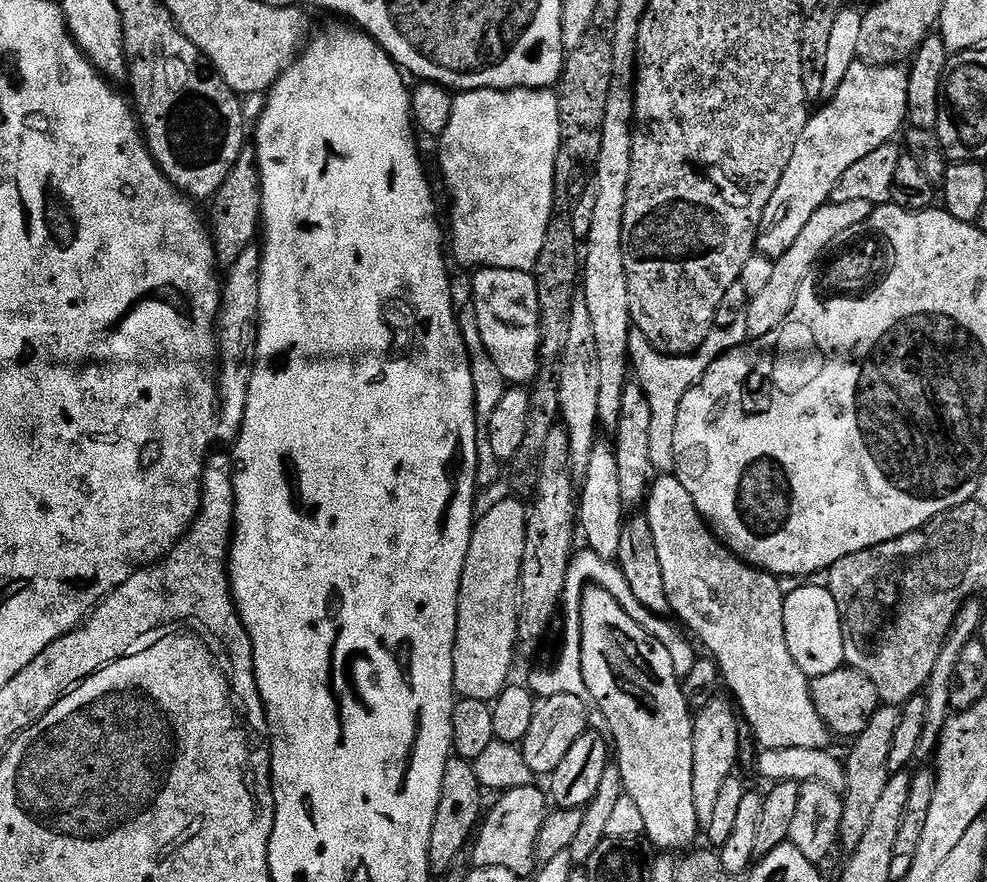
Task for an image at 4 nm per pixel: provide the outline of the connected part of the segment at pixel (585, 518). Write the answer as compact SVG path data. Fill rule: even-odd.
M597 442L590 454L590 464L578 488L578 528L587 547L604 560L615 561L626 509L618 487L618 462L611 443Z

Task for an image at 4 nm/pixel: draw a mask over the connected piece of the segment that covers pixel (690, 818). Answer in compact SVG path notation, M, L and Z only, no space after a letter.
M589 586L584 589L580 603L580 657L587 699L594 708L596 703L608 723L607 735L614 745L615 763L620 765L620 780L625 793L638 802L646 840L660 848L656 850L668 854L679 853L679 848L691 849L696 831L702 828L694 810L694 712L688 707L682 677L674 670L666 646L642 630L605 588Z

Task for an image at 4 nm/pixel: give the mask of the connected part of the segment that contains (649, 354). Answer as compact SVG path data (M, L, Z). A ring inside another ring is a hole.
M743 319L729 328L713 328L700 349L689 356L670 356L655 348L649 340L632 339L628 347L630 364L634 369L635 379L650 404L650 462L653 469L675 469L674 430L678 426L678 406L682 406L682 398L708 373L719 356L741 347L748 339L746 322Z

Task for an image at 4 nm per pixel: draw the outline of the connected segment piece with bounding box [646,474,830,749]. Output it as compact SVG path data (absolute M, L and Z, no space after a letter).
M660 474L651 481L646 515L650 522L650 531L654 534L654 550L658 550L662 578L666 581L669 609L674 616L676 612L675 619L697 641L700 639L708 647L707 655L720 668L723 687L732 691L731 699L739 715L748 719L748 724L760 743L759 747L766 749L806 746L827 749L830 733L814 710L810 677L798 670L794 658L790 658L790 646L786 646L785 596L779 588L779 579L771 572L745 564L739 556L728 551L705 524L700 511L694 506L694 498L690 498L686 486L682 486L682 482L674 474Z

